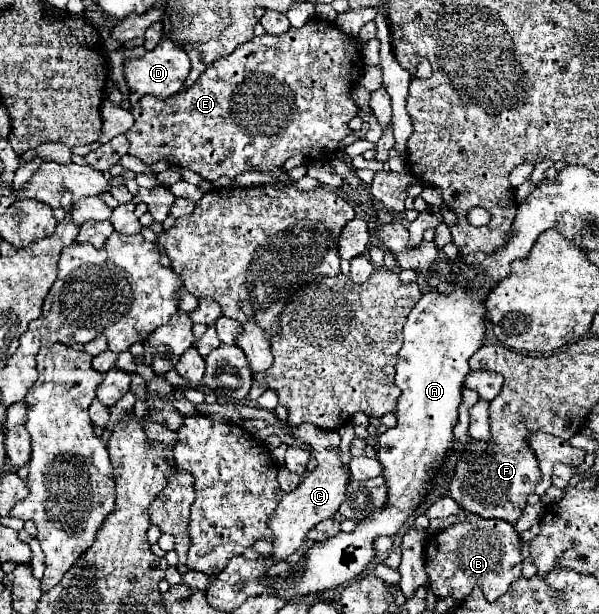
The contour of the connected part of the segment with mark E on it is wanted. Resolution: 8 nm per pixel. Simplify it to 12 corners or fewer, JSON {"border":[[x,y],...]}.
{"border":[[314,18],[130,106],[130,156],[214,182],[332,154],[358,42]]}

